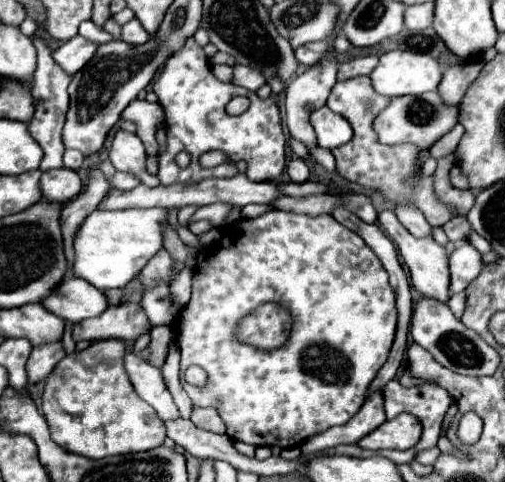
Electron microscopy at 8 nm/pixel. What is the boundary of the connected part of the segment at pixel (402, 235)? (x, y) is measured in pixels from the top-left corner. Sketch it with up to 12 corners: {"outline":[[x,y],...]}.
{"outline":[[394,211],[378,215],[426,297],[448,301],[448,255],[432,237],[418,239]]}

